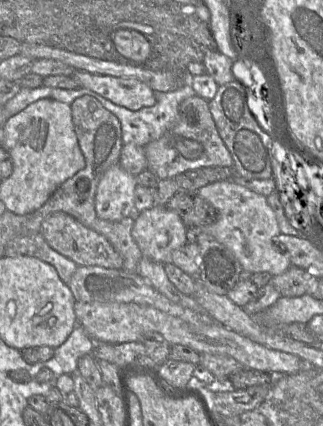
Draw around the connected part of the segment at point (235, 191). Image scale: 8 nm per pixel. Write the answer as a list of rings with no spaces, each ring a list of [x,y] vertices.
[[[230,180],[208,184],[200,188],[197,193],[217,211],[215,221],[210,225],[204,225],[206,229],[202,233],[211,235],[231,250],[244,271],[251,274],[267,272],[276,276],[290,268],[291,262],[285,246],[276,245],[274,242],[274,238],[281,233],[267,197]]]

